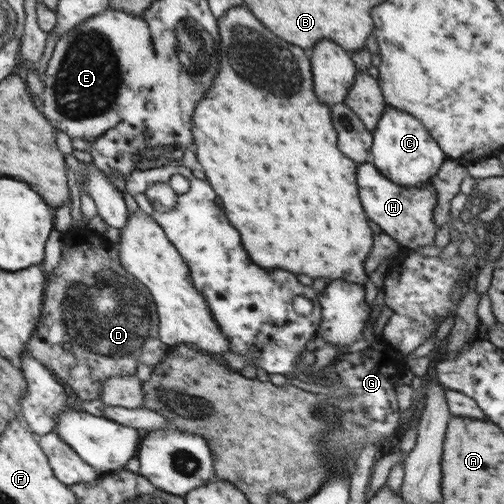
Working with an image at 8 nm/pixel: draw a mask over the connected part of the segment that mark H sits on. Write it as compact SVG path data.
M371 162L357 165L356 180L366 216L391 236L399 246L412 250L435 244L437 228L433 218L438 204L438 195L432 183L421 187L404 188L388 180Z

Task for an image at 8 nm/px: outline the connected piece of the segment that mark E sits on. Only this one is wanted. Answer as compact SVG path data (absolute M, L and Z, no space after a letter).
M110 9L91 16L56 41L45 72L43 111L52 126L70 138L92 142L122 122L114 104L124 98L120 96L122 92L136 92L136 110L146 106L152 86L150 64L154 58L151 27L143 18Z

